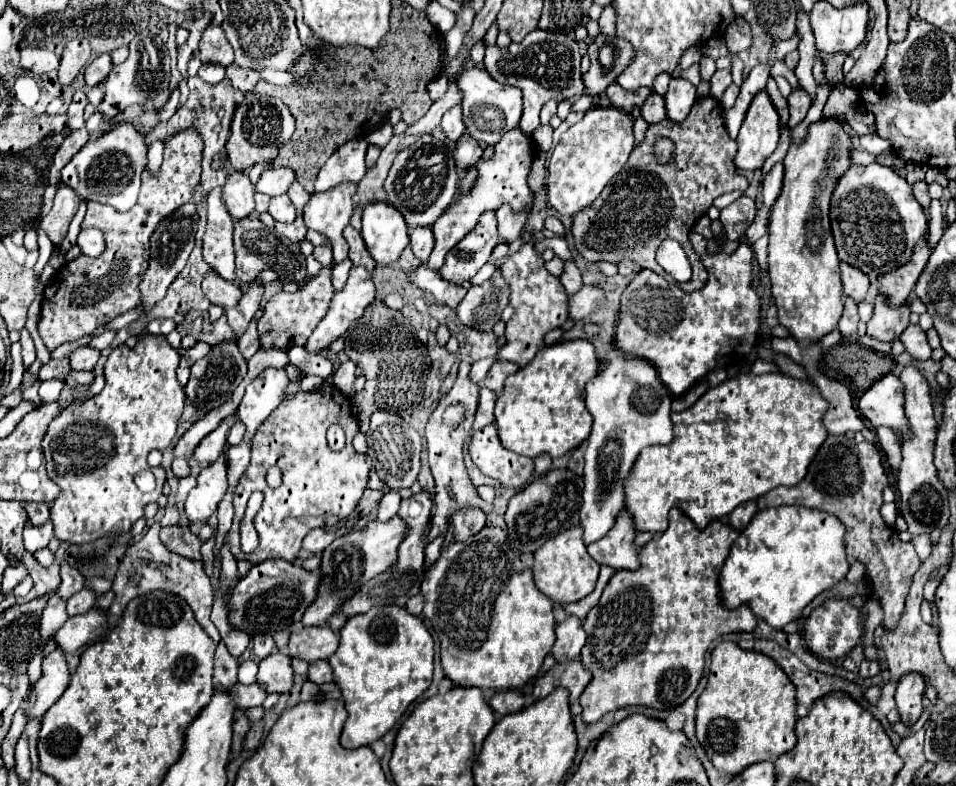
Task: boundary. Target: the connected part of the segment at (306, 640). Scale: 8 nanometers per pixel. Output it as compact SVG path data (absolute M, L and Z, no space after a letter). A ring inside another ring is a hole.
M302 627L298 633L290 635L288 653L290 657L304 659L308 663L318 659L330 659L338 649L338 633L330 627Z

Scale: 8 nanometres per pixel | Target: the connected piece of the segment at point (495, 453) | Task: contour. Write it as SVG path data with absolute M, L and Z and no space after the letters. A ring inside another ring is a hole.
M486 425L472 433L468 453L484 475L496 479L504 487L518 489L526 485L534 473L532 459L510 453L502 447L494 425Z

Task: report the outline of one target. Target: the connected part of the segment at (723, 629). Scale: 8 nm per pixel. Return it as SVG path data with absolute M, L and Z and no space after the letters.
M674 507L670 511L668 529L638 551L640 567L636 571L618 571L608 581L598 605L590 609L582 625L588 641L582 647L580 659L586 671L592 673L592 681L580 695L582 719L586 723L596 723L604 713L628 705L676 709L694 693L702 677L704 655L710 643L726 633L754 631L756 617L750 607L726 611L718 595L718 575L736 537L736 531L720 521L714 521L706 529L698 529L680 509Z

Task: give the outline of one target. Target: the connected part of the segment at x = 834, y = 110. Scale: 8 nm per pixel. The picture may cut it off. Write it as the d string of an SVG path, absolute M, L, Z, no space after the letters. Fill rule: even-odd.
M841 85L834 89L828 97L820 119L830 119L834 115L844 116L850 109L858 106L857 90L853 87Z

